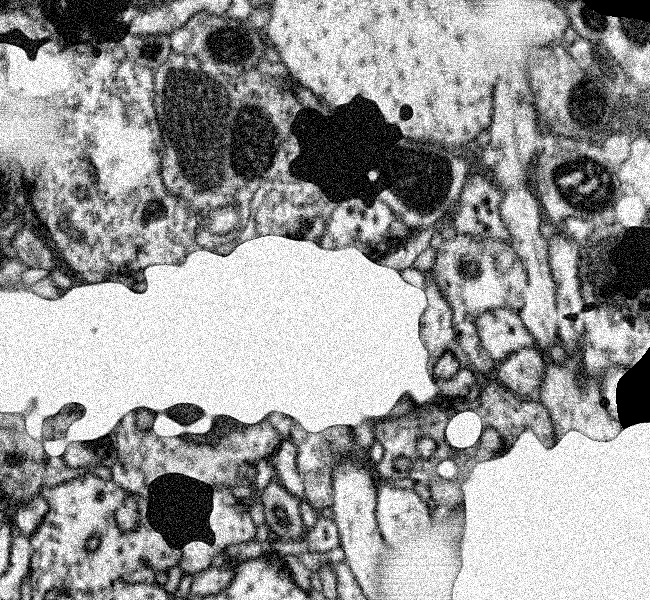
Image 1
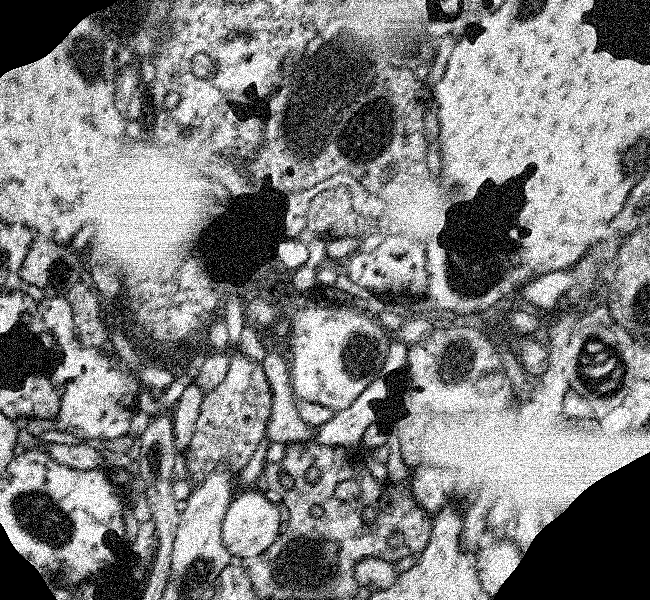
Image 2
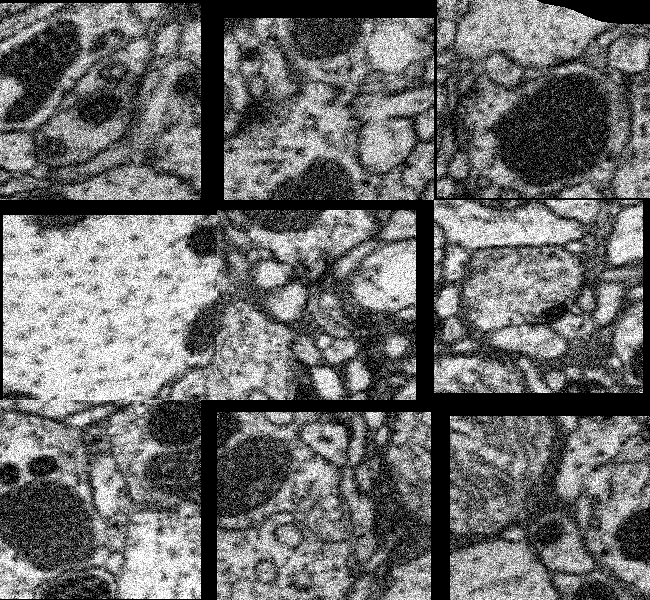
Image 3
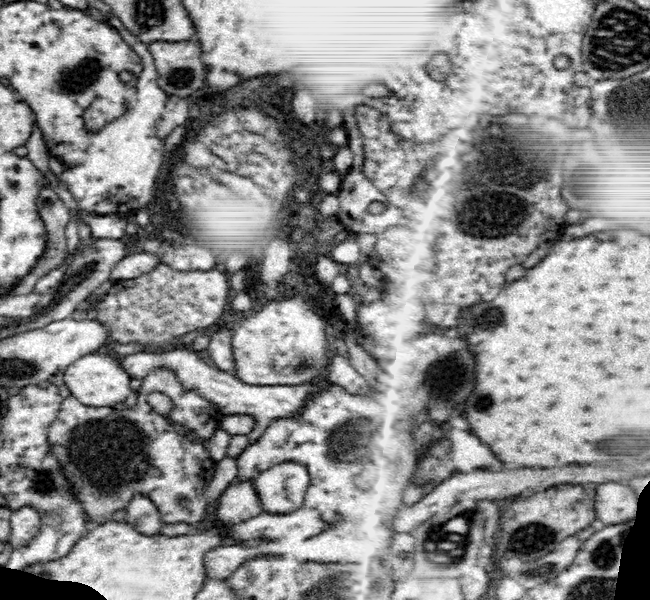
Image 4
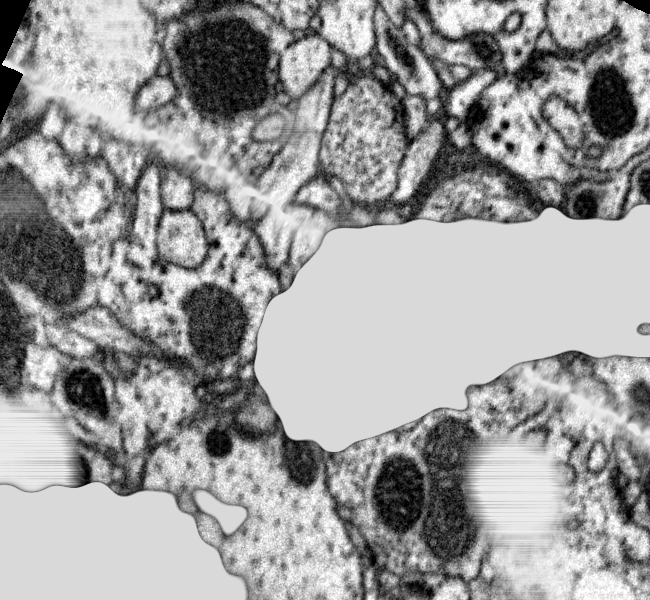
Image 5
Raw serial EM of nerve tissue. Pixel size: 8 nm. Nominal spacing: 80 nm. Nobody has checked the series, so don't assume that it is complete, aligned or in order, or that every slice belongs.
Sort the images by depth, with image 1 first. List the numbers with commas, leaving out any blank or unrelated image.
1, 2, 4, 5, 3

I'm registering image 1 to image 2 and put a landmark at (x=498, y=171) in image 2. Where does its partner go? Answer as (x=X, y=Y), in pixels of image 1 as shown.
(x=381, y=92)

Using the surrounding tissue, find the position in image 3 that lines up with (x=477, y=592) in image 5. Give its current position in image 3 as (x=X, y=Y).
(x=116, y=520)

